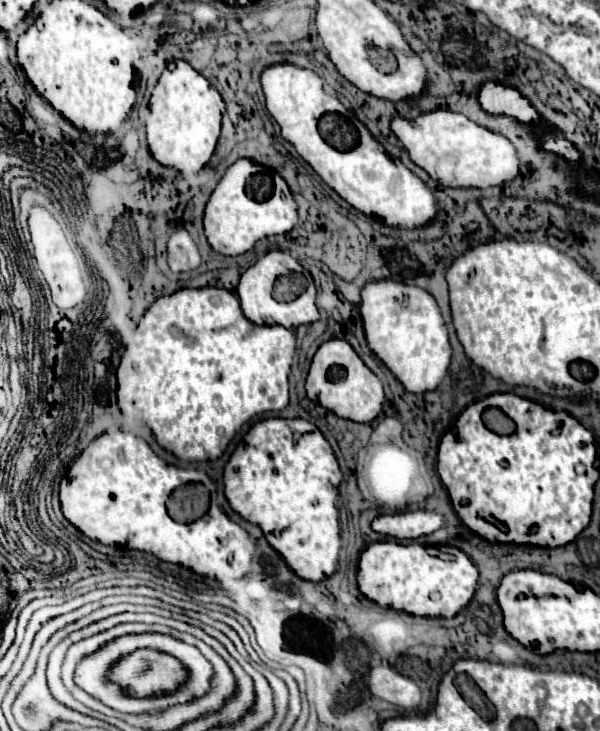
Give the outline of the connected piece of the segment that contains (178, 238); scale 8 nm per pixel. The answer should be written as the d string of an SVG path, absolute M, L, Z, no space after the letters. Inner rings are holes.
M178 229L168 239L168 265L174 273L194 271L200 265L200 253L186 229Z

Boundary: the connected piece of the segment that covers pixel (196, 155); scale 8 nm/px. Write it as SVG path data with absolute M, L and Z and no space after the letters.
M174 61L174 69L162 75L150 97L150 115L146 119L150 153L156 161L180 173L200 171L214 153L221 132L222 113L224 101L208 79L186 61Z

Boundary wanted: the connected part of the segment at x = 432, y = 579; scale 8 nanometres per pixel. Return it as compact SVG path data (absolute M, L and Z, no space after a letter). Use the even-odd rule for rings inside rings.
M380 541L380 543L368 545L364 549L364 553L360 555L360 571L358 571L360 591L368 599L372 599L374 603L378 603L382 607L406 611L410 615L454 617L464 605L470 603L470 599L474 597L476 585L478 585L478 569L470 561L470 557L466 553L462 553L460 549L456 549L456 547L454 547L454 553L450 553L448 557L444 557L444 555L440 557L440 555L432 555L420 543L402 545L402 543L384 543L384 541Z

